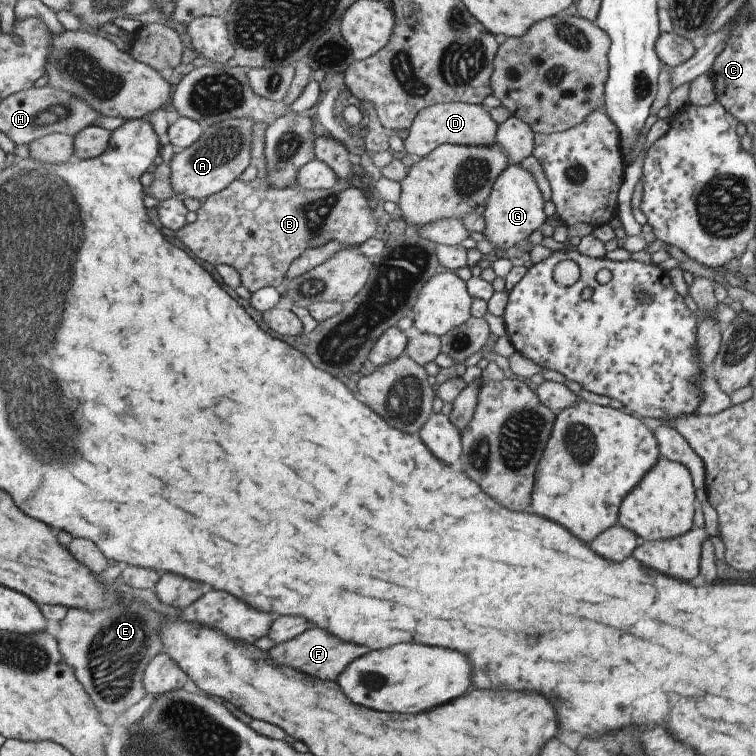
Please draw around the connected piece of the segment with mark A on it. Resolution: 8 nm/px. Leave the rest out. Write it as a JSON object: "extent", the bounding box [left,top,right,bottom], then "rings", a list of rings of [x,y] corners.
{"extent":[168,119,252,201],"rings":[[[224,119],[208,125],[198,140],[179,154],[174,154],[168,163],[169,179],[179,200],[189,197],[202,201],[240,177],[249,165],[252,124],[248,119]]]}

